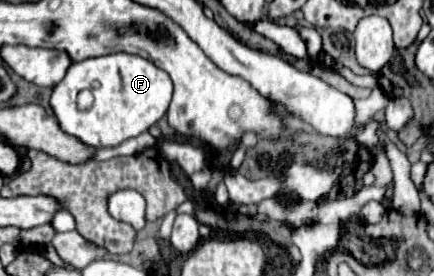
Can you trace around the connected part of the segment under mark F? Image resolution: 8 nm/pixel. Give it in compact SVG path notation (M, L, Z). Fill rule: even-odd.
M111 53L103 57L85 59L73 63L67 69L65 79L53 87L51 93L51 109L59 123L59 127L77 137L81 143L89 147L117 147L125 139L137 137L155 125L167 111L169 99L173 93L173 83L165 71L155 67L149 59L131 53ZM81 89L89 89L95 97L93 109L79 111L77 109L77 93Z

